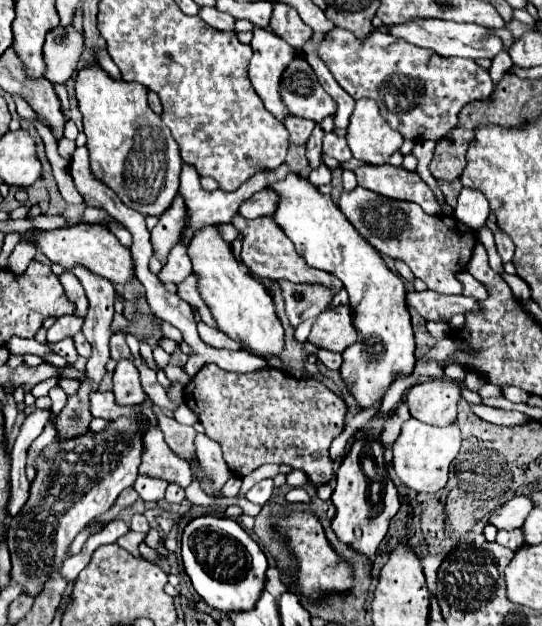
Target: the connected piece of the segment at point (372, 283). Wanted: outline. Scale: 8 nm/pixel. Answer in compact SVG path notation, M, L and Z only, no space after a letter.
M290 173L270 187L280 193L274 221L288 239L292 239L296 251L310 267L336 275L350 295L358 341L342 353L344 363L340 373L360 409L372 407L398 377L412 375L416 367L414 329L406 307L404 285L400 277L386 267L378 251L358 235L344 213L332 203L330 195L322 195L308 179L302 179L296 173Z

